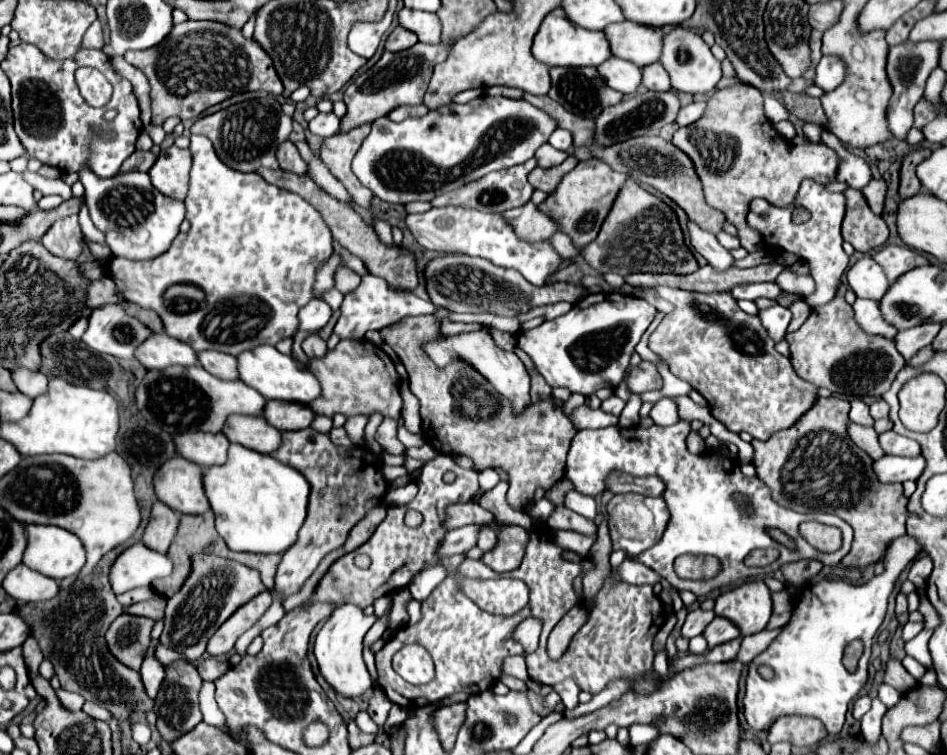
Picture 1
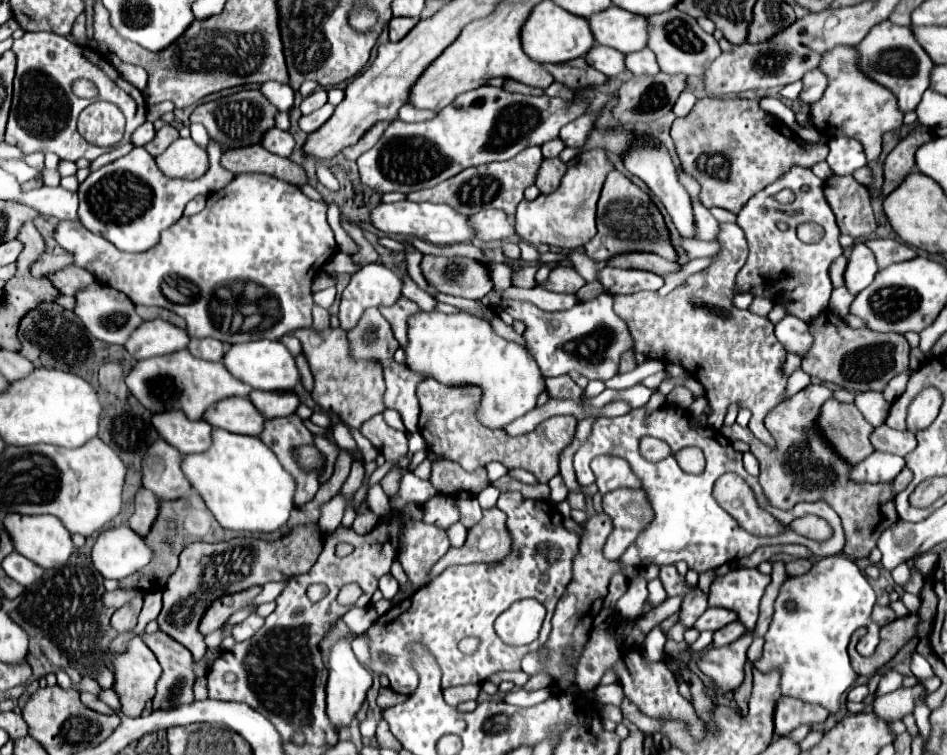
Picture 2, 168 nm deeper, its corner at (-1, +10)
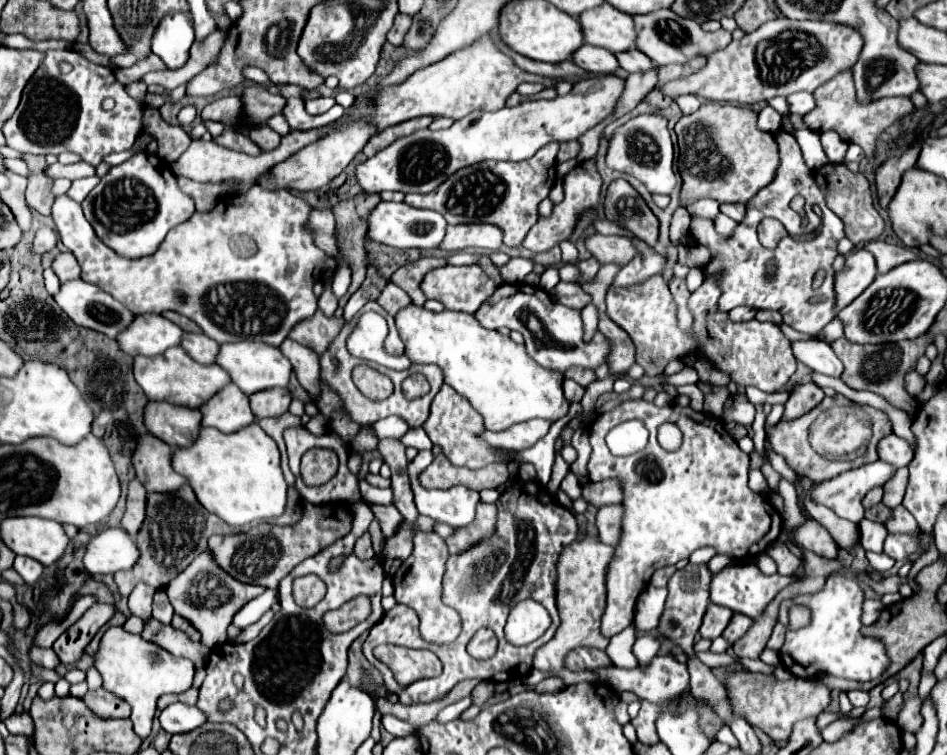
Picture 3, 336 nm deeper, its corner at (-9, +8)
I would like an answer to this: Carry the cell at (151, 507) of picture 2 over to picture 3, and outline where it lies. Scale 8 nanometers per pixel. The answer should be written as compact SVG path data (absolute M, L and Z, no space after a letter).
M130 480L128 496L126 496L126 512L122 516L120 528L124 528L132 538L138 534L138 528L146 516L146 488L138 480Z

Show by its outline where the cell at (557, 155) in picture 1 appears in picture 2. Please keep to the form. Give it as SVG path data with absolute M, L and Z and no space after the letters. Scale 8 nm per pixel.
M554 138L554 140L550 140L550 142L546 142L546 144L542 146L544 158L556 158L562 150L564 150L564 142L562 142L560 138Z

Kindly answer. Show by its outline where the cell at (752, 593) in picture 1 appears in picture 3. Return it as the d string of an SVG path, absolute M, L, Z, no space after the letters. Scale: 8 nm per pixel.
M734 564L734 566L726 566L724 570L720 570L718 574L712 576L710 582L710 600L718 606L726 606L732 612L740 612L752 620L756 620L764 608L772 602L772 598L786 586L794 584L796 580L800 580L798 576L782 576L782 574L774 574L774 576L766 576L758 570L756 564Z

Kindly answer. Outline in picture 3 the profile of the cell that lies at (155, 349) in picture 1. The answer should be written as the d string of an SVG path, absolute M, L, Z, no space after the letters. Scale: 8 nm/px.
M138 314L130 326L116 336L116 342L120 350L130 356L158 356L166 348L178 346L180 336L182 330L160 314Z

